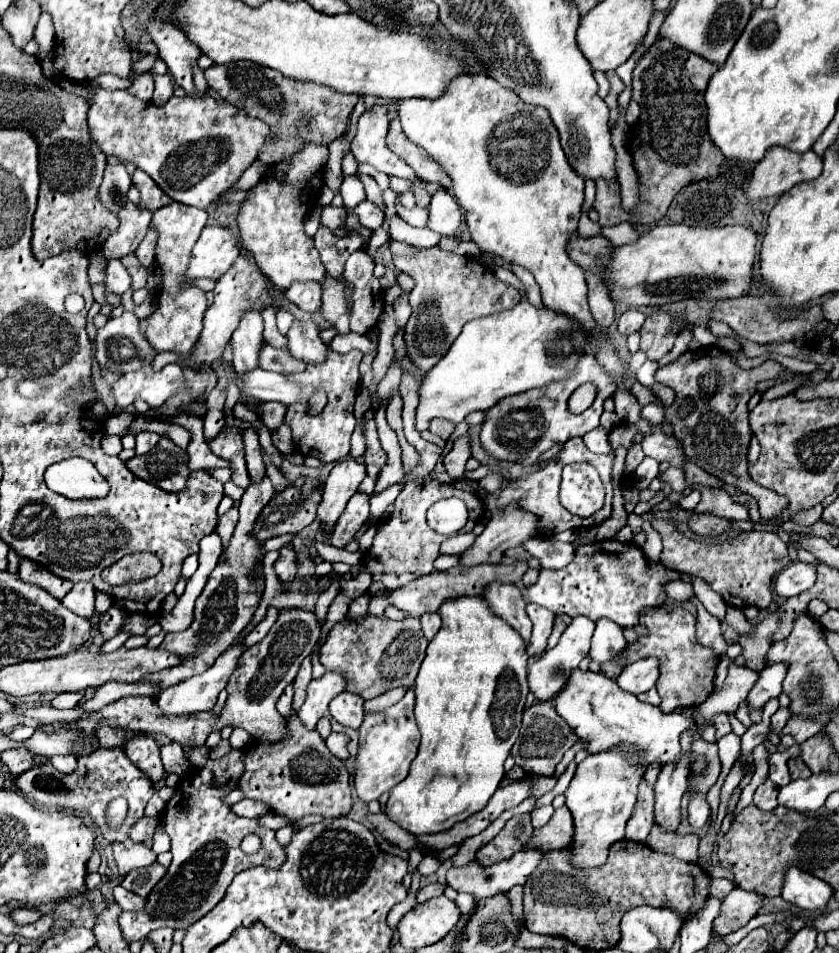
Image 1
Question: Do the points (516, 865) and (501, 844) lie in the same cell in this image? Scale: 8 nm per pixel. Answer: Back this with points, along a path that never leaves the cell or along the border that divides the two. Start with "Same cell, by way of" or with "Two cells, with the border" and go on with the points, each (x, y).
Two cells, with the border (476, 860), (482, 867), (488, 868), (498, 864), (500, 861), (508, 860), (511, 856), (525, 848)

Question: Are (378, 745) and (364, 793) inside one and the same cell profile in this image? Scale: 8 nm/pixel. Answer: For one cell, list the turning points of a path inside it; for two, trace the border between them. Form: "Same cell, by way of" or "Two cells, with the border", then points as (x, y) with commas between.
Same cell, by way of (378, 771)

